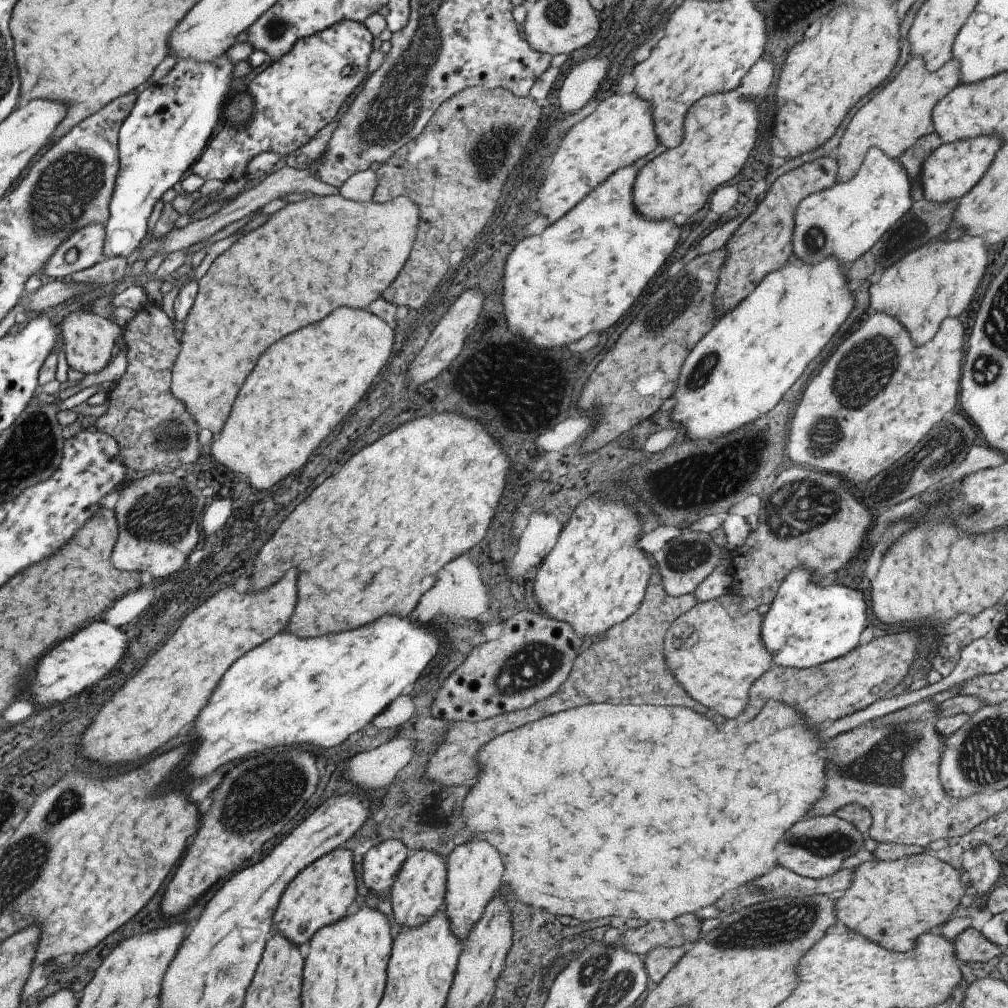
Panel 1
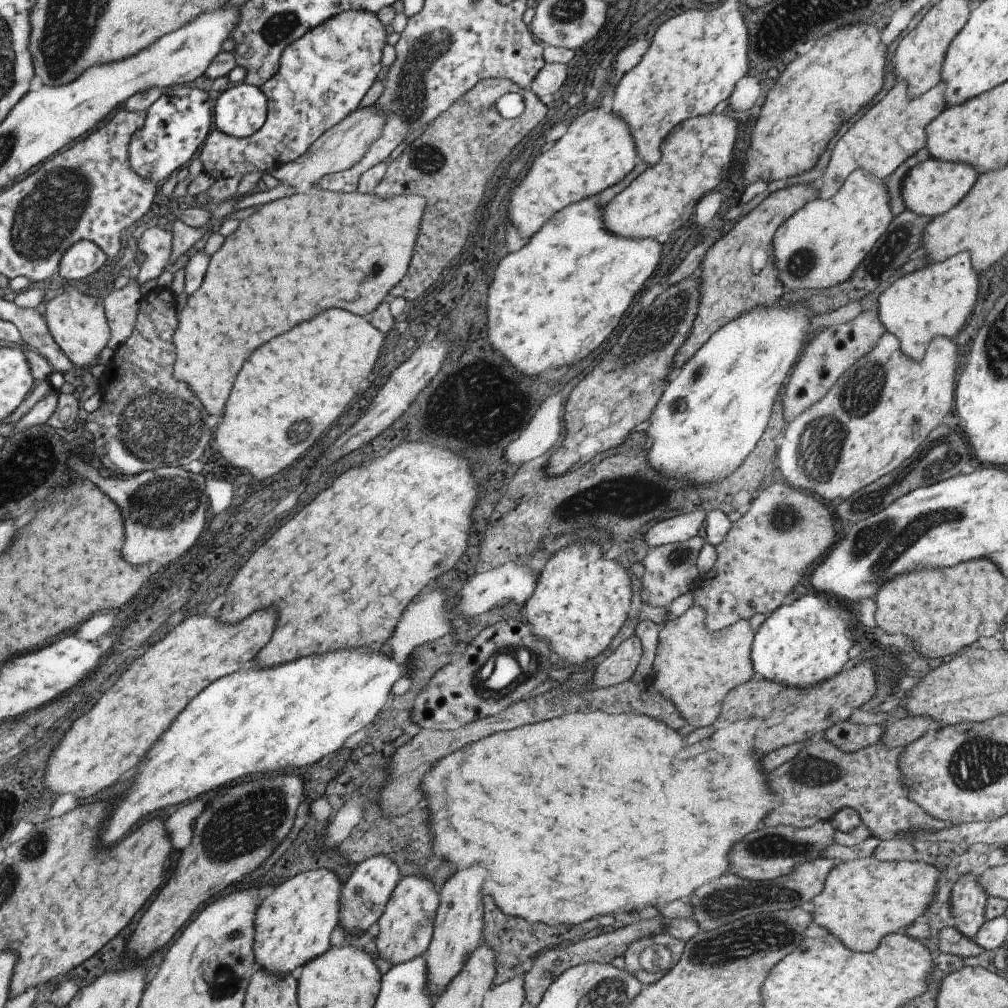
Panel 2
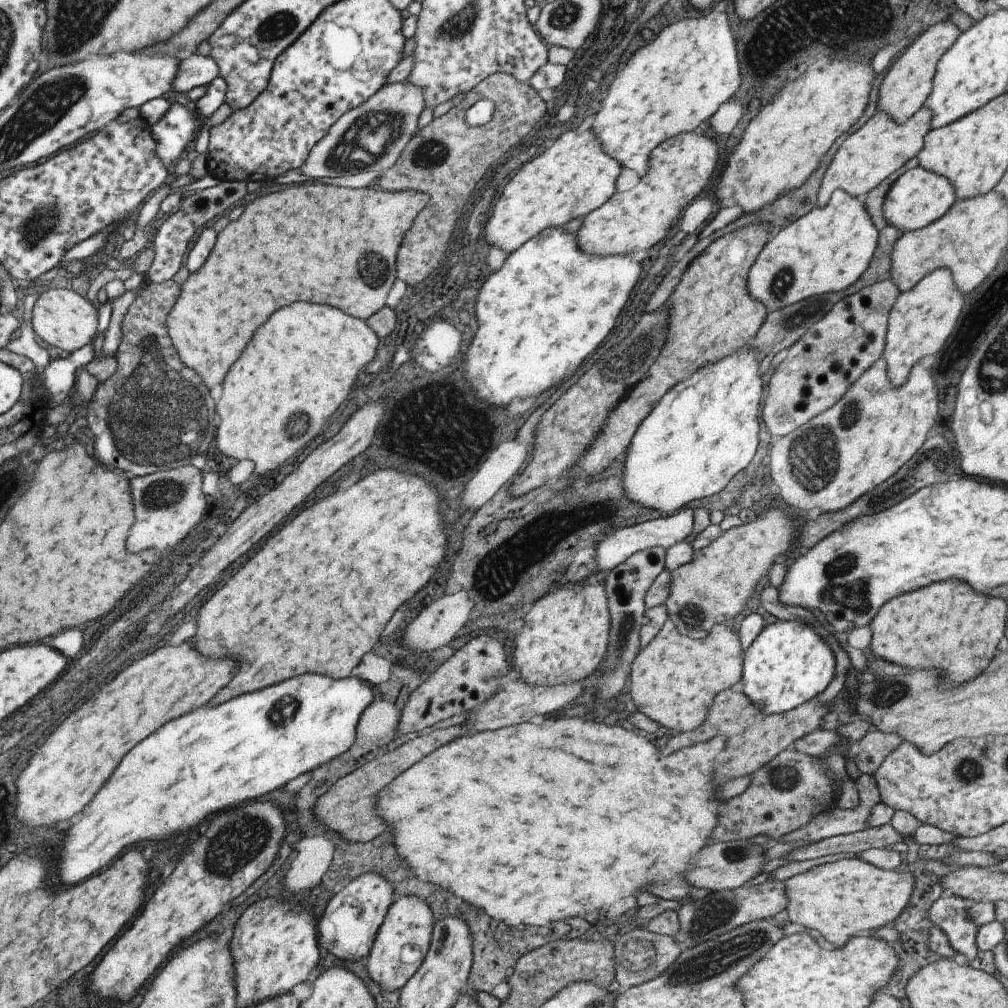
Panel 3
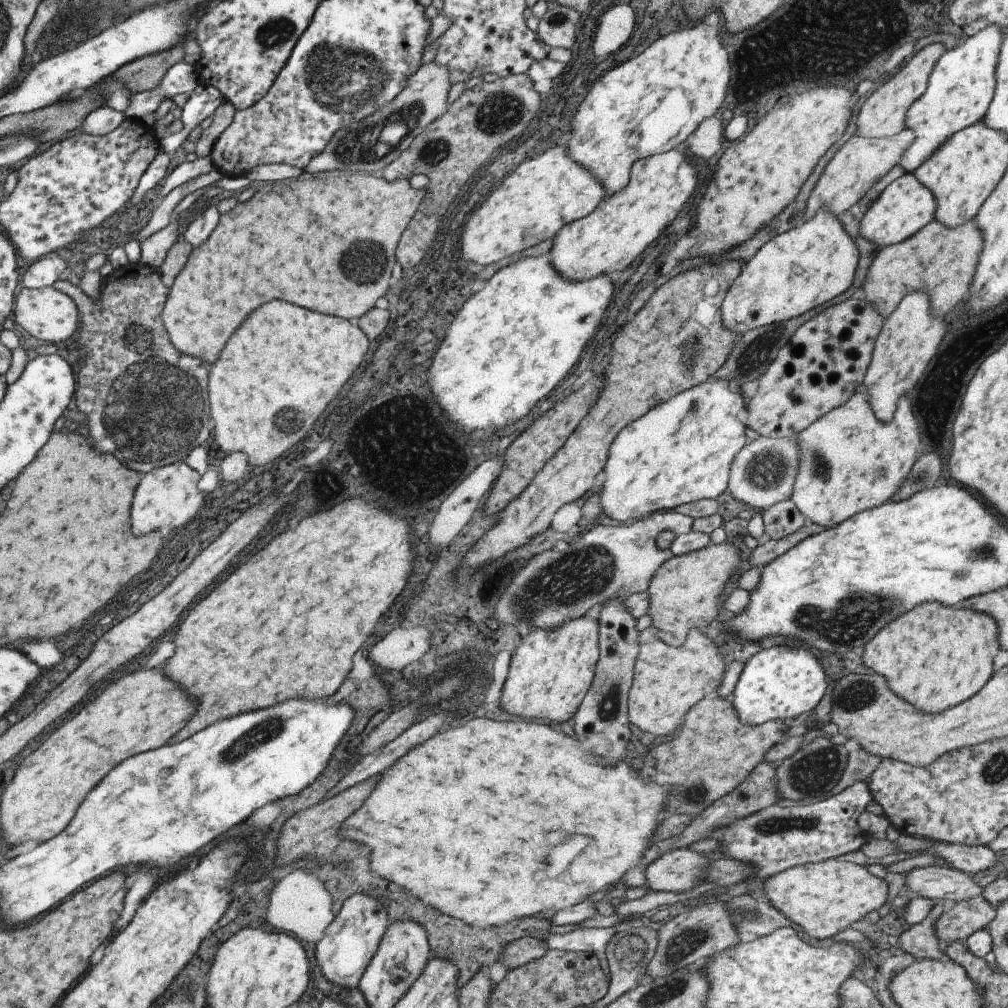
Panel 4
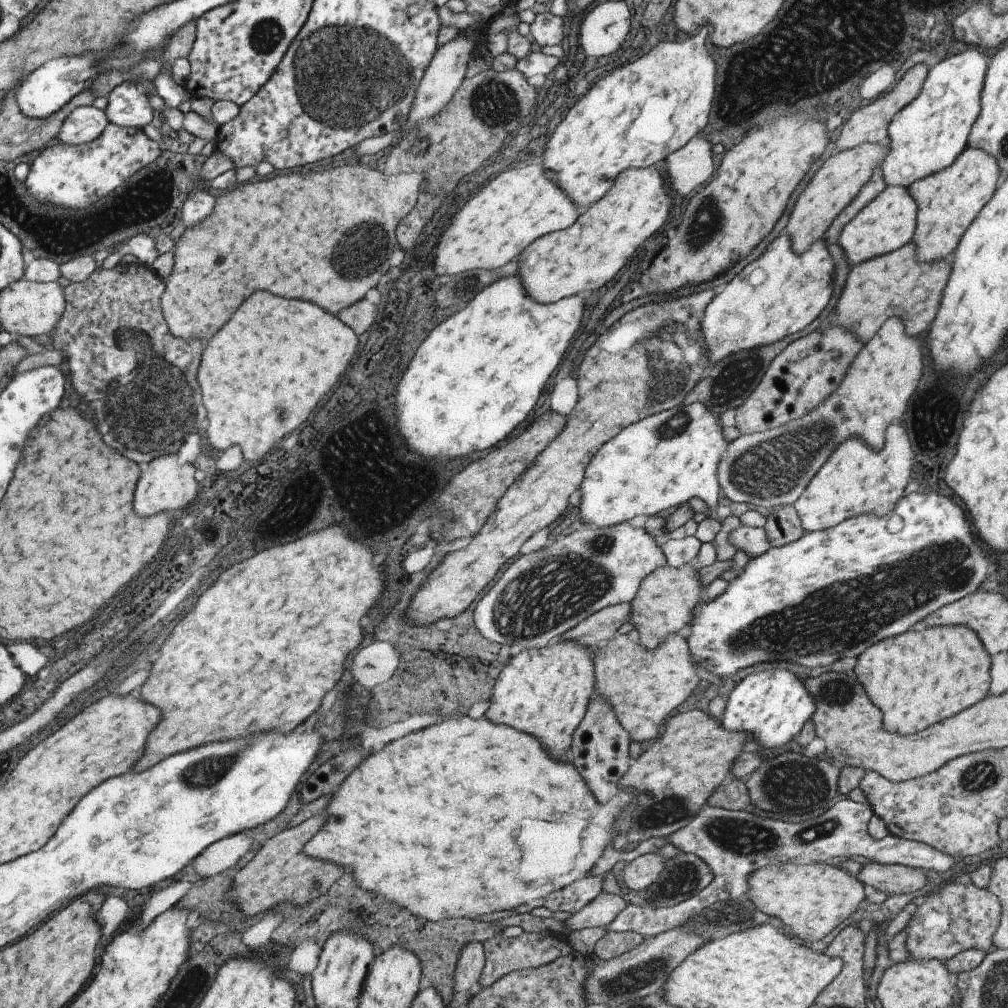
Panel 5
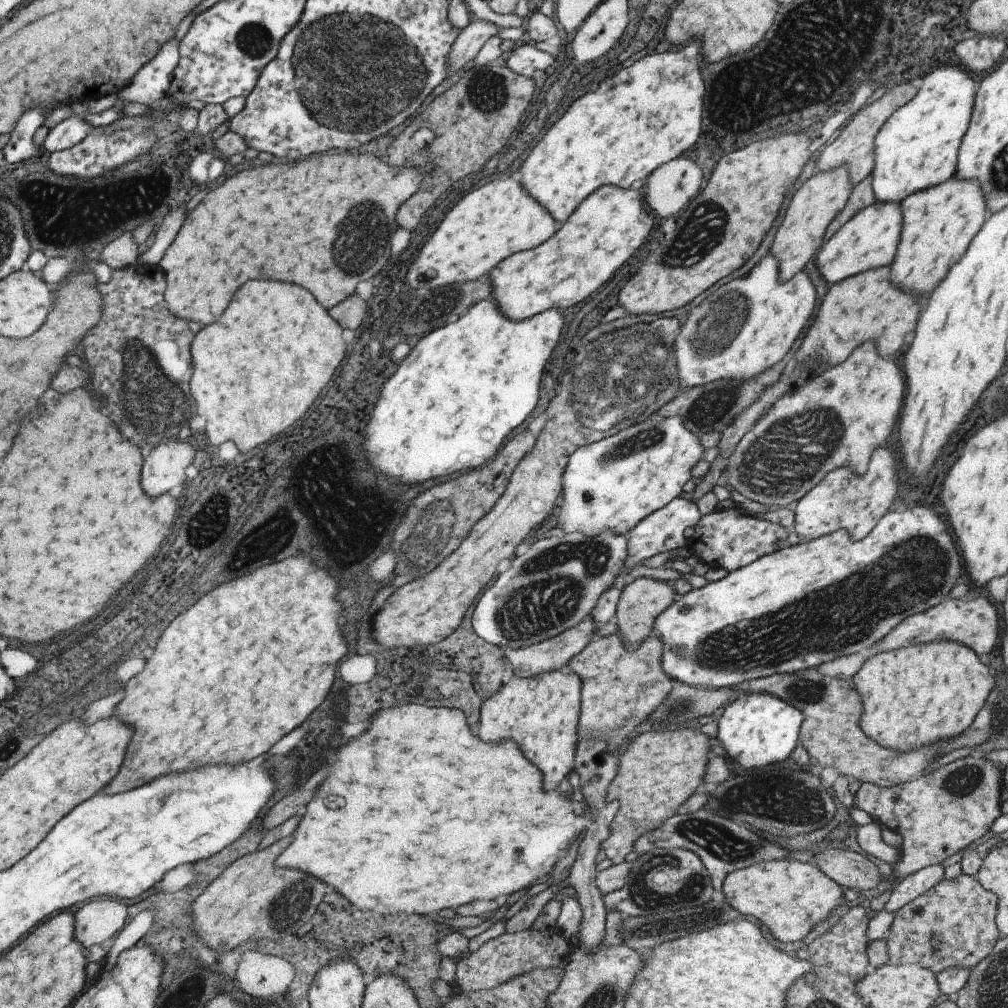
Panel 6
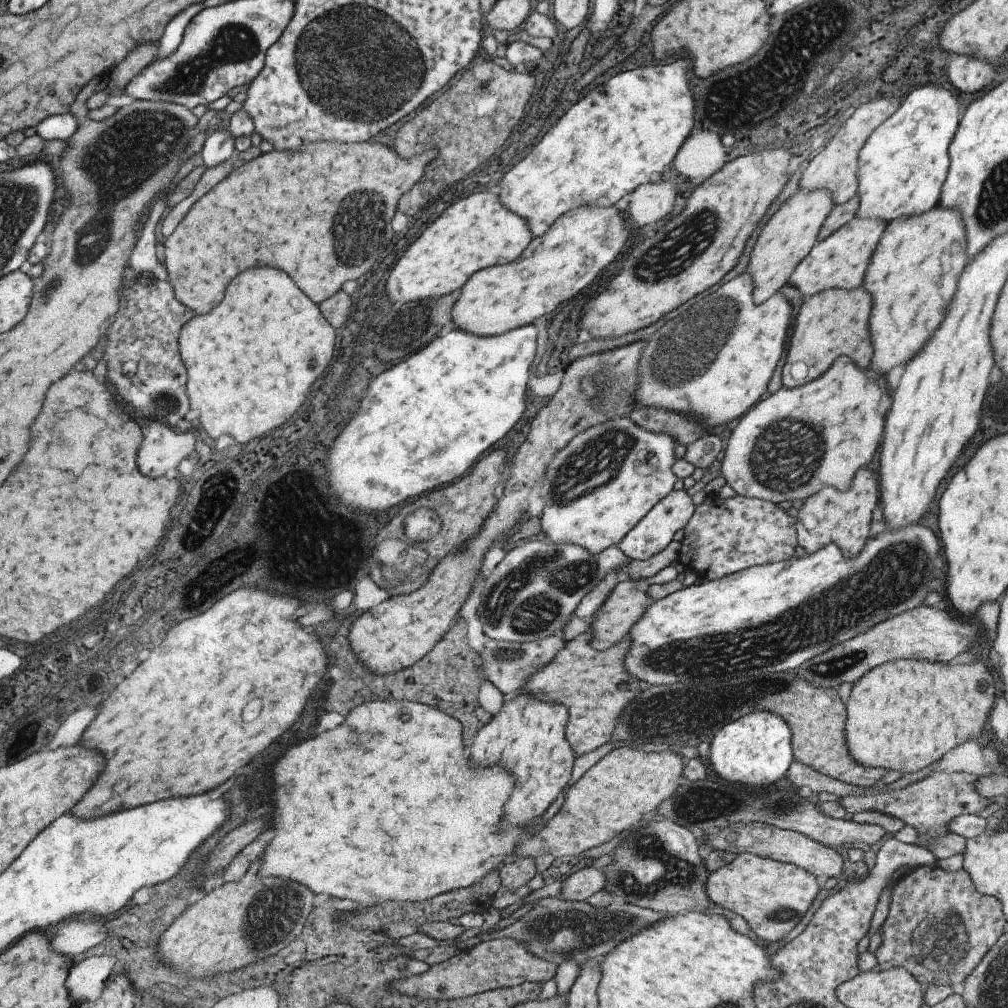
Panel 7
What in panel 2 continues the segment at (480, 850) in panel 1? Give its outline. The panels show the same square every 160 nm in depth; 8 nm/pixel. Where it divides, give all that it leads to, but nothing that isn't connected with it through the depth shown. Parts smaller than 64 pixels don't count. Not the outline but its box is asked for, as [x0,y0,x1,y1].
[422,866,485,998]

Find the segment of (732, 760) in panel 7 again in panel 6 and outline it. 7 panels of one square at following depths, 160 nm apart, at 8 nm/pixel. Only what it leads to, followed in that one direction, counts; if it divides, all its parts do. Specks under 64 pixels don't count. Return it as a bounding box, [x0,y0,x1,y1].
[716,693,800,770]

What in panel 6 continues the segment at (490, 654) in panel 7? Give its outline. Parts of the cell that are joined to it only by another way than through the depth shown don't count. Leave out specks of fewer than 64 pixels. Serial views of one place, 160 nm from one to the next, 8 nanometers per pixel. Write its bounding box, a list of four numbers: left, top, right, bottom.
[503,620,597,679]

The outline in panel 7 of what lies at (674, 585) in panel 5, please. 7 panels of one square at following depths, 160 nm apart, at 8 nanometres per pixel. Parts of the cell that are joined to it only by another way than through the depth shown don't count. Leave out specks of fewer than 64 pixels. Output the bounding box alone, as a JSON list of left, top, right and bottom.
[587,580,649,651]

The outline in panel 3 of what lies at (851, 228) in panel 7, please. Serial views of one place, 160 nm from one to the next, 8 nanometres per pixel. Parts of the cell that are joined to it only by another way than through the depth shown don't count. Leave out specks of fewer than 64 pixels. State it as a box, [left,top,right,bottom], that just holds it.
[882,166,956,233]

